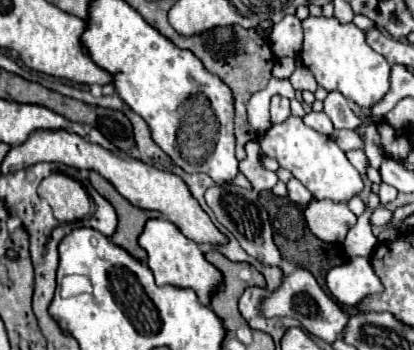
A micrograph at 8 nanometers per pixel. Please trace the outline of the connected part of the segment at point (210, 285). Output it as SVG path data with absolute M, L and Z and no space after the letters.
M152 218L146 222L138 244L148 252L148 266L158 282L158 286L170 284L178 288L192 288L198 294L198 302L204 306L210 302L210 294L218 288L222 282L220 272L204 258L204 254L198 250L198 246L188 240L172 222L162 220L162 218Z

